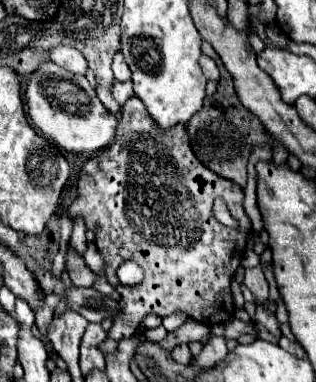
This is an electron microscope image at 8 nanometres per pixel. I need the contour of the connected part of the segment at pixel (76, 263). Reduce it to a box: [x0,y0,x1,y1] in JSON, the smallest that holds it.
[66,246,94,286]

